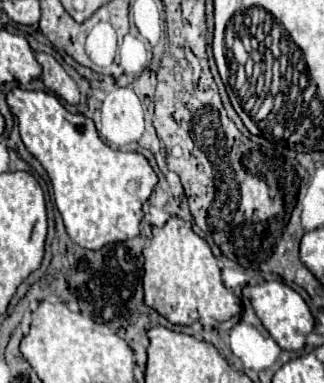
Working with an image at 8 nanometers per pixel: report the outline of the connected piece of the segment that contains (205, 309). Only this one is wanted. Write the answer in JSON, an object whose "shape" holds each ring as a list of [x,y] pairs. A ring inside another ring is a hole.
{"shape":[[[170,217],[164,227],[152,227],[152,239],[142,255],[144,303],[172,325],[200,323],[204,327],[218,327],[240,313],[240,299],[224,287],[220,267],[208,243],[184,219]]]}

